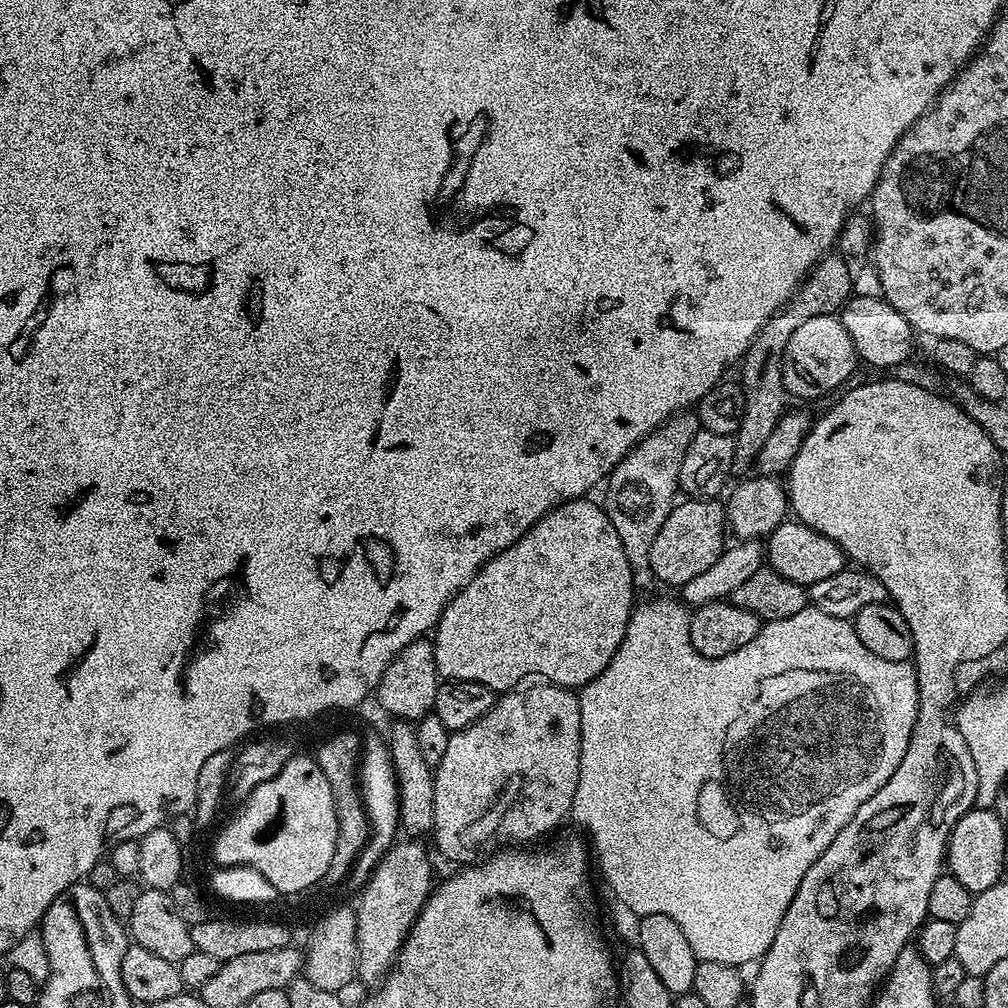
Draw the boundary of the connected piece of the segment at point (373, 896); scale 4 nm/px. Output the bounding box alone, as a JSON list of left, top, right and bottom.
[356,838,434,986]

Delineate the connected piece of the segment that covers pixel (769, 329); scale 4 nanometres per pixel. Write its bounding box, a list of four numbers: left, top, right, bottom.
[734,254,853,469]

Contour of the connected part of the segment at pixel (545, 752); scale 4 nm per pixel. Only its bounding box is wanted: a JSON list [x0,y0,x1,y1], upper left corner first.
[431,684,581,863]

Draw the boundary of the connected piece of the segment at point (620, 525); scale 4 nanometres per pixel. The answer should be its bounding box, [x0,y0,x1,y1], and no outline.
[602,410,700,597]

